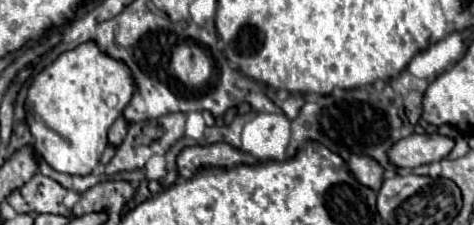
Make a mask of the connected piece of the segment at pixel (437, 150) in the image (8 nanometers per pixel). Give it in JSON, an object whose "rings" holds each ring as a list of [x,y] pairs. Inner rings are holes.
{"rings":[[[437,133],[431,135],[409,135],[395,143],[389,151],[389,163],[397,169],[415,169],[419,165],[427,165],[433,161],[441,161],[453,149],[453,139],[441,137]]]}

